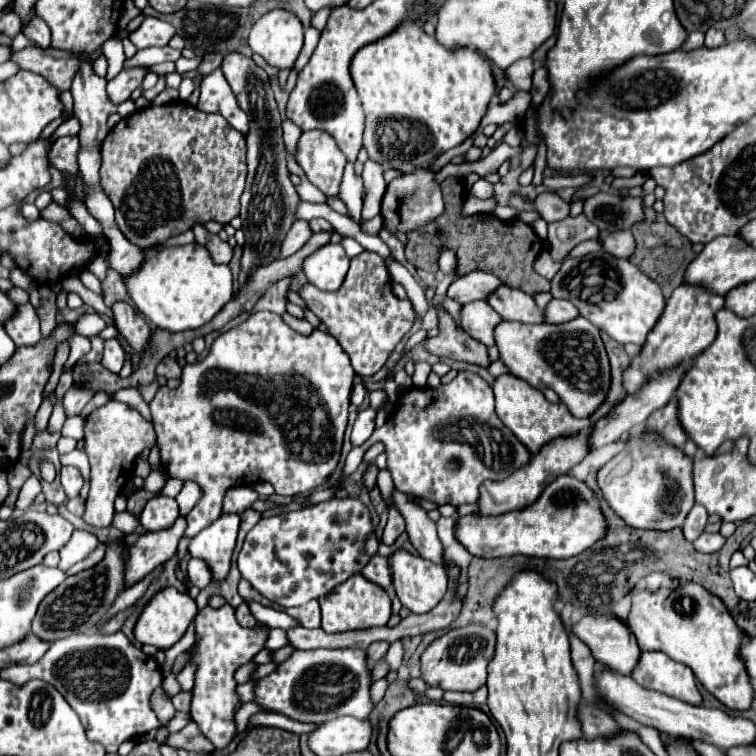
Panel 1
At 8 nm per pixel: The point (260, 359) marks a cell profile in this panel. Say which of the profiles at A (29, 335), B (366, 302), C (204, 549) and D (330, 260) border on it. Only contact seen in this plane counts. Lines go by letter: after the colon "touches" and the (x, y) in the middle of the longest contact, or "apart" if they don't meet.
A: apart
B: touches (343, 349)
C: touches (206, 527)
D: apart

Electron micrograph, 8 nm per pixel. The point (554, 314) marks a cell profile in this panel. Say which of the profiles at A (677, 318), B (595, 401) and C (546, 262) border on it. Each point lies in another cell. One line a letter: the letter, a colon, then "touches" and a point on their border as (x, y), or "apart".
A: apart
B: touches (561, 323)
C: apart

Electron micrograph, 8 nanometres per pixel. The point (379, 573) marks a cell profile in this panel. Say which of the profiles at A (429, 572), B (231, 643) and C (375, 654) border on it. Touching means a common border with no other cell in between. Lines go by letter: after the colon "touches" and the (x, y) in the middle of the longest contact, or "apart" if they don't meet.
A: touches (390, 575)
B: apart
C: apart

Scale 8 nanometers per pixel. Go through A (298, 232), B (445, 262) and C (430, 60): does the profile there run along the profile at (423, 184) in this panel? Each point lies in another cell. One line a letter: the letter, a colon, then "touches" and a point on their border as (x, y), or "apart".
A: apart
B: apart
C: touches (416, 169)

